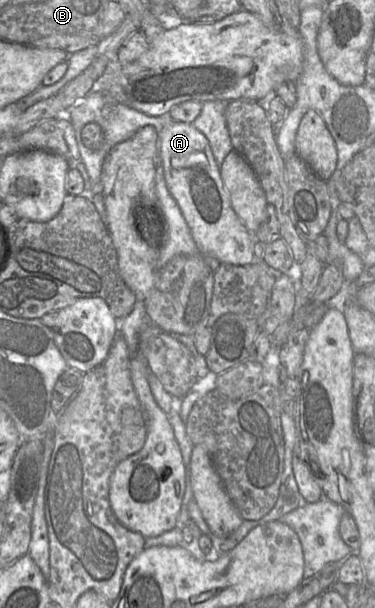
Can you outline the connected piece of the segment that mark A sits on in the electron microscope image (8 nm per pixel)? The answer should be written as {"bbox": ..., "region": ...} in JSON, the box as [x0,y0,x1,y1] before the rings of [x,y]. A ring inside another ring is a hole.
{"bbox":[158,120,255,266],"region":[[[174,120],[168,122],[158,133],[158,154],[162,159],[167,189],[177,202],[199,252],[220,263],[240,266],[252,264],[255,261],[255,235],[247,230],[231,206],[229,194],[220,175],[220,166],[215,161],[207,138],[192,123]]]}

